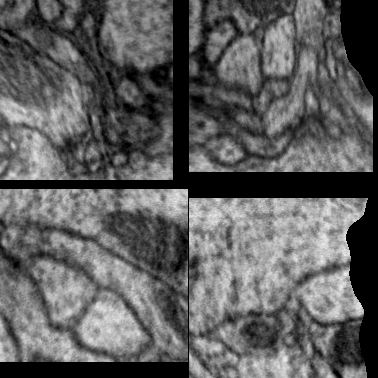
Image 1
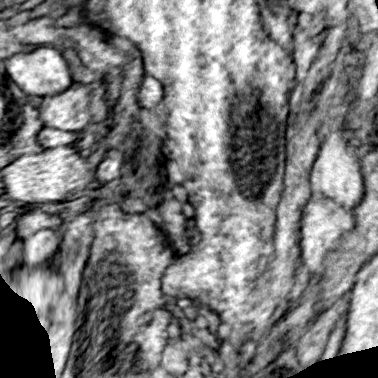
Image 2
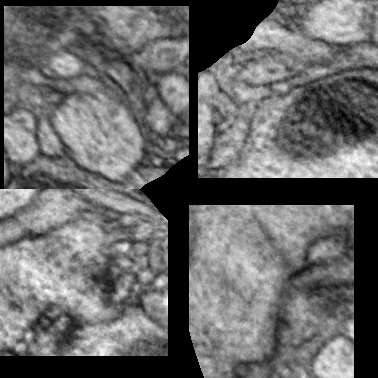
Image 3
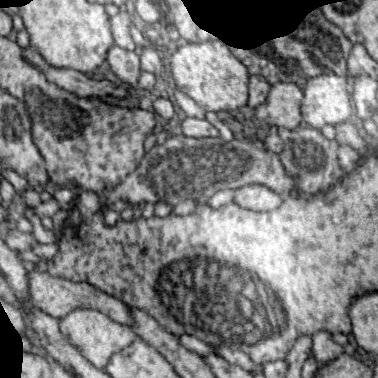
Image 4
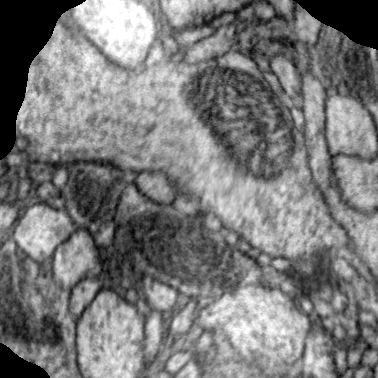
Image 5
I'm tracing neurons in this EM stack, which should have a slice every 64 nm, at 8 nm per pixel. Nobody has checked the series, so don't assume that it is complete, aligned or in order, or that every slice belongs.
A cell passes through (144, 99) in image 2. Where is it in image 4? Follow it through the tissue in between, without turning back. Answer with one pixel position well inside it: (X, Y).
(256, 198)

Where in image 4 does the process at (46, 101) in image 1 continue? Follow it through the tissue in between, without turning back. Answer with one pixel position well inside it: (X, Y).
(98, 145)

